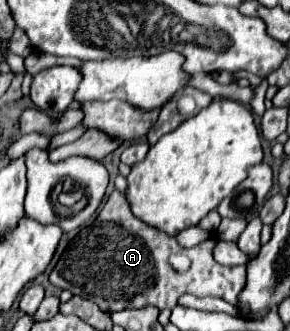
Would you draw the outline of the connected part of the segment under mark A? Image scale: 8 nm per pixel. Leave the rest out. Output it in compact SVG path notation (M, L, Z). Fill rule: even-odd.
M113 191L107 199L107 203L103 205L103 209L99 211L97 219L89 227L83 227L79 231L79 235L73 239L73 247L69 243L69 247L65 249L65 253L57 261L55 269L51 271L49 279L59 289L69 289L75 295L81 295L83 299L95 301L107 313L121 311L121 309L141 309L147 305L153 305L159 311L161 309L173 309L177 305L177 297L183 293L191 293L195 297L219 297L219 299L225 299L231 305L235 305L237 295L245 287L245 267L243 265L241 267L219 265L213 259L215 245L217 245L217 239L209 237L191 249L179 247L171 235L161 235L161 231L157 231L155 227L141 223L131 213L131 207L129 207L129 201L125 199L125 195L121 195L119 191ZM171 253L187 255L191 259L191 267L187 271L173 269L173 265L169 263Z

